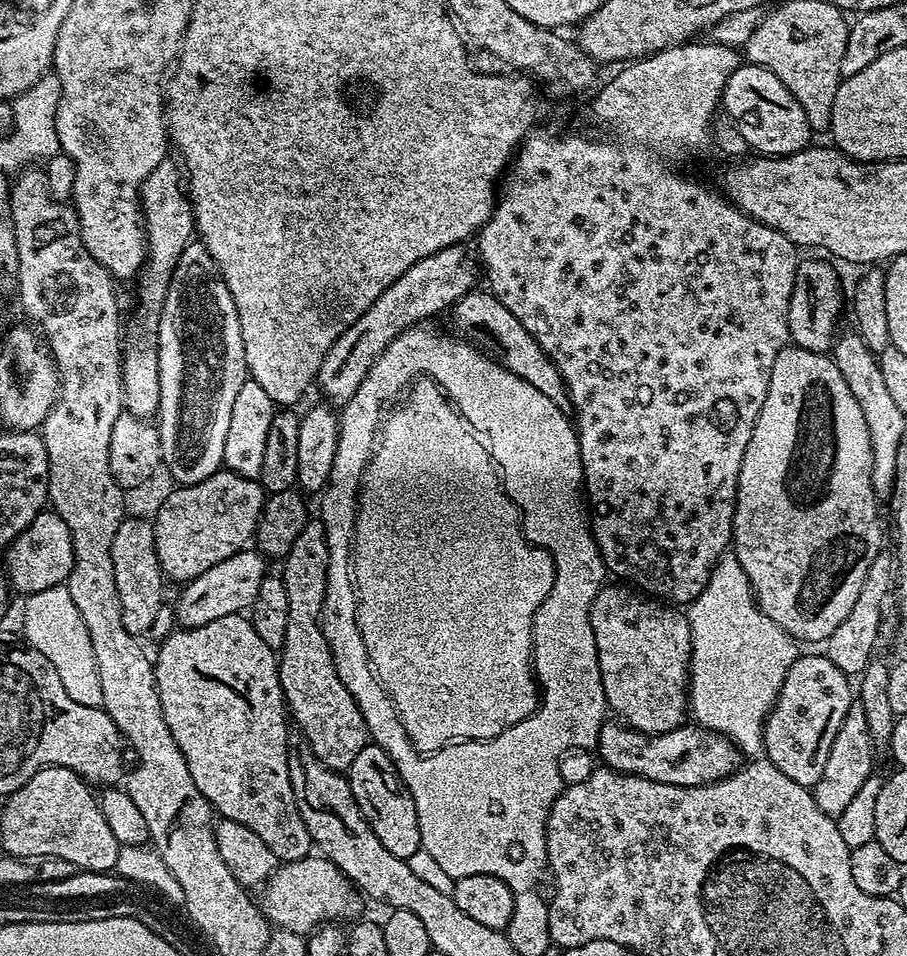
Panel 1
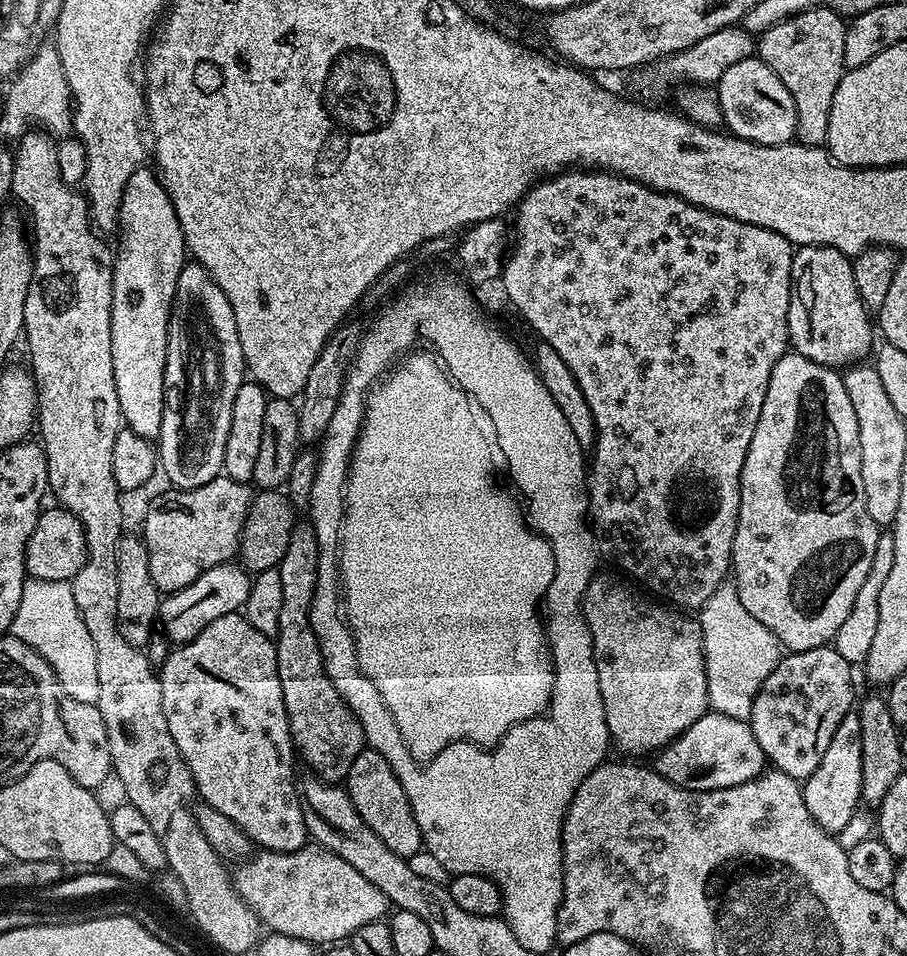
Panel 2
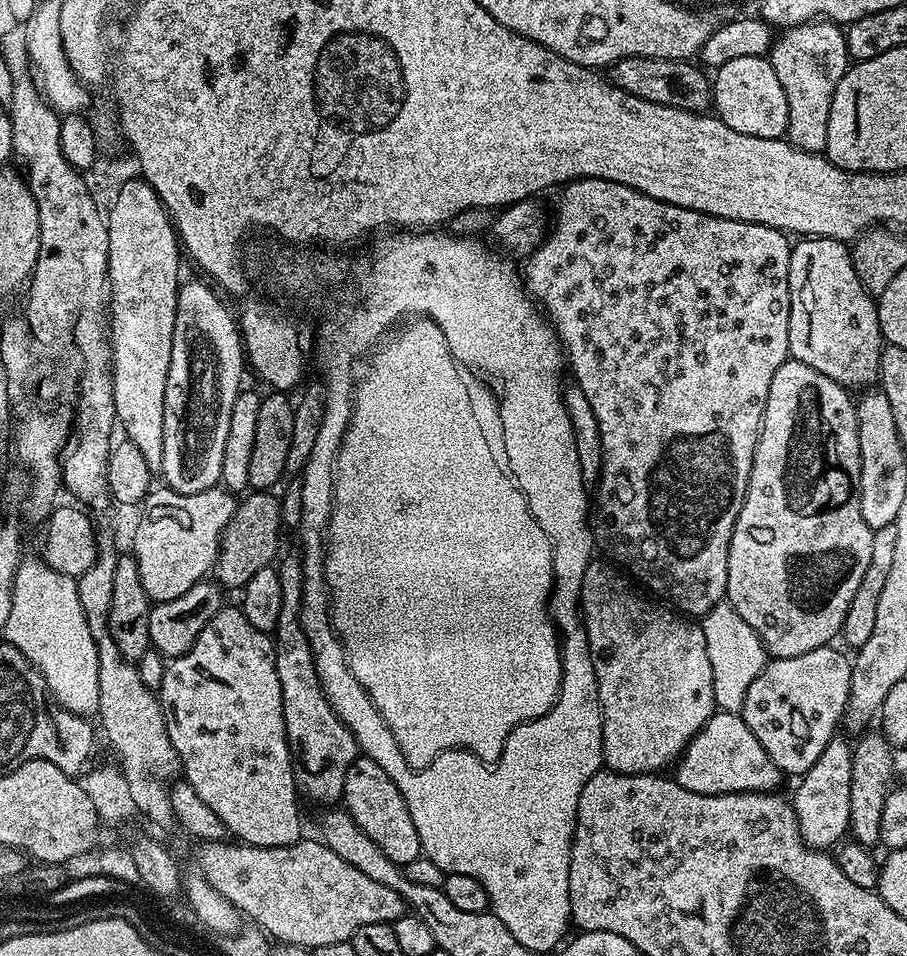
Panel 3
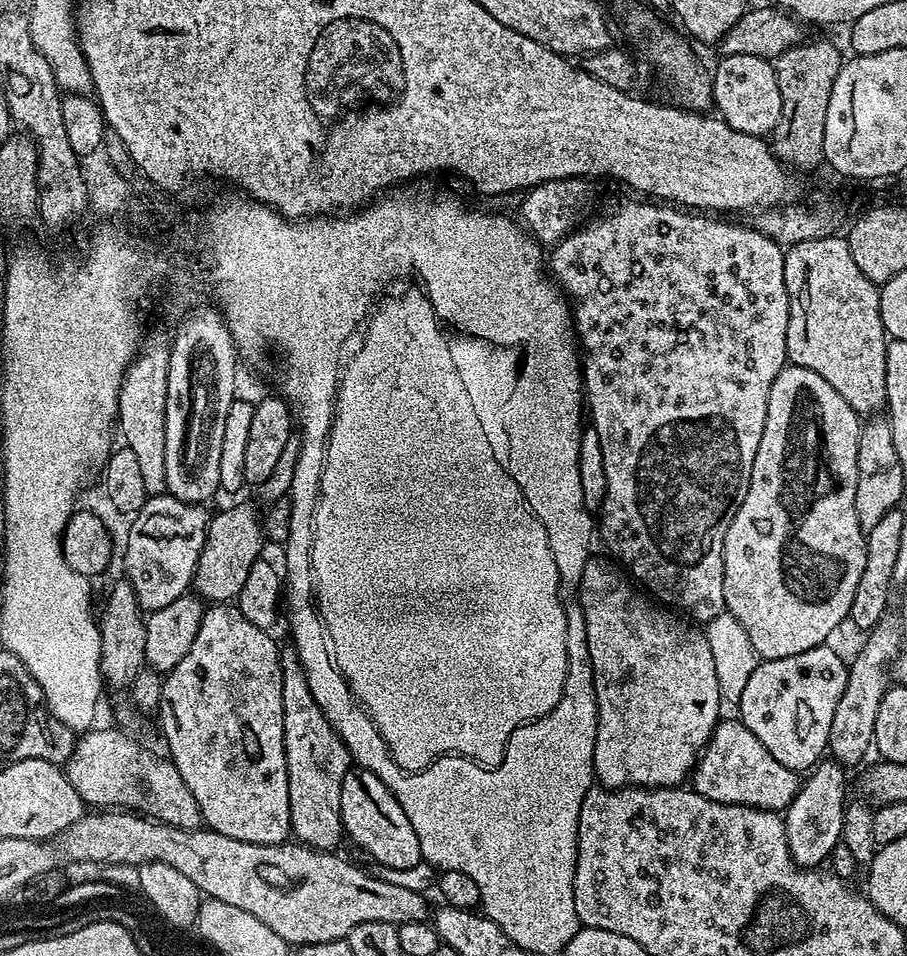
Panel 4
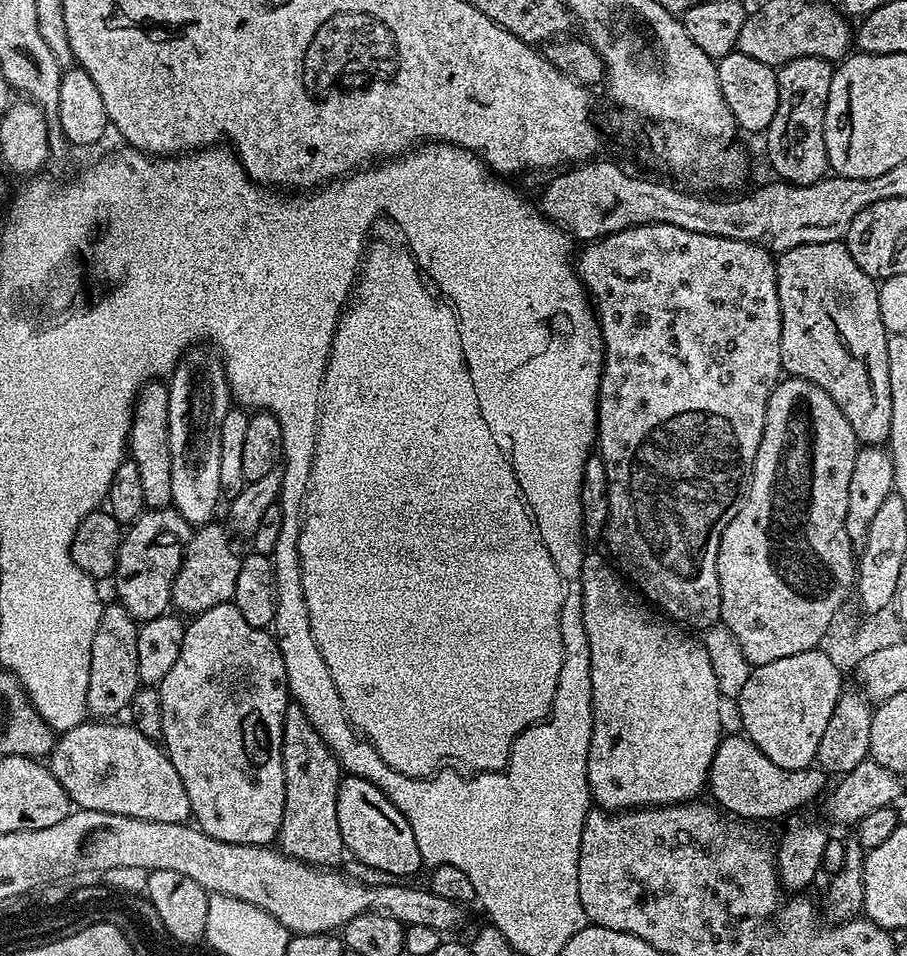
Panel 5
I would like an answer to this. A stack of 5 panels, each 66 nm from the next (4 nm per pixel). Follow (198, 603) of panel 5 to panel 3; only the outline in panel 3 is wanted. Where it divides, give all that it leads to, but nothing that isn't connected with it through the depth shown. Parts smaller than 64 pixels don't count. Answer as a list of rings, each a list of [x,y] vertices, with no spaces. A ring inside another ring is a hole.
[[[268,490],[249,491],[243,497],[245,500],[241,499],[237,503],[232,521],[224,527],[224,535],[220,537],[220,556],[216,560],[214,576],[225,589],[243,589],[244,584],[250,582],[254,574],[258,574],[258,570],[269,567],[277,559],[276,551],[280,548],[282,525],[279,499],[272,495],[273,493]]]

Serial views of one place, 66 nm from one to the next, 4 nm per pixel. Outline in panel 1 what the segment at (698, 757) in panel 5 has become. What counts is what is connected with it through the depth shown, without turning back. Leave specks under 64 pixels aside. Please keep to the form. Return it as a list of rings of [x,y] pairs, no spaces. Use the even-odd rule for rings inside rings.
[[[608,582],[598,590],[590,606],[589,618],[593,626],[594,640],[598,646],[602,690],[606,694],[609,709],[613,713],[616,711],[620,715],[617,717],[628,727],[646,732],[649,736],[659,736],[661,732],[669,732],[681,727],[690,712],[688,691],[692,663],[692,631],[688,625],[687,615],[623,583]]]

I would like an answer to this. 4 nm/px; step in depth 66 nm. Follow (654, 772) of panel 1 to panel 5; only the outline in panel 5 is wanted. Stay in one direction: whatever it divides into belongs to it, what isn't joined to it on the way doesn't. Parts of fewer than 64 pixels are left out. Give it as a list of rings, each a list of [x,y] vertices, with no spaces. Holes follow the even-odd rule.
[[[725,735],[721,739],[708,771],[707,791],[712,791],[711,799],[725,813],[745,822],[776,820],[779,816],[788,818],[799,813],[803,809],[800,807],[810,803],[820,791],[825,791],[826,773],[823,768],[809,766],[798,770],[786,770],[770,762],[770,758],[766,758],[766,754],[762,754],[762,750],[758,750],[758,746],[753,740],[748,739],[747,735],[739,735]]]

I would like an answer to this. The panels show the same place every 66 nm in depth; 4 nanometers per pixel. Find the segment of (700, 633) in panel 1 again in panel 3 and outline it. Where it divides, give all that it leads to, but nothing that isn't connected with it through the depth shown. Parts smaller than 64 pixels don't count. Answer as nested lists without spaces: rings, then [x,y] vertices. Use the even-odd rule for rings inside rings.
[[[721,602],[710,609],[707,616],[703,617],[702,627],[706,634],[706,650],[710,654],[710,666],[714,670],[716,707],[725,712],[739,713],[744,706],[746,690],[750,690],[750,682],[754,682],[754,678],[758,678],[758,674],[764,669],[766,663],[764,643],[727,602]]]

